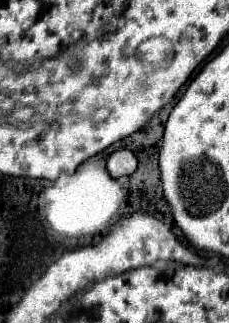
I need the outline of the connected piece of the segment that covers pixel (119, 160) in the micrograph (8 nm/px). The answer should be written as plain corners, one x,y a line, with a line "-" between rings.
119,149
107,159
107,171
115,179
131,175
135,169
137,169
137,157
129,149

